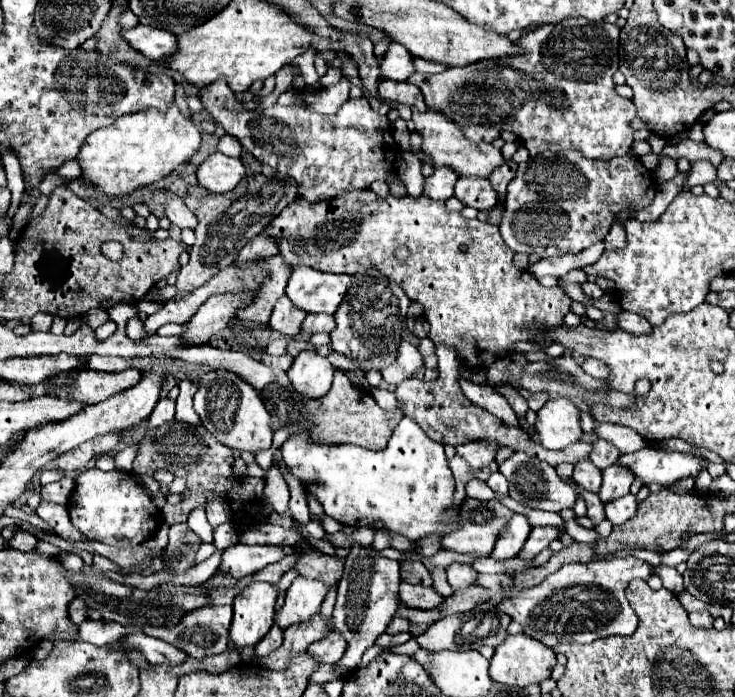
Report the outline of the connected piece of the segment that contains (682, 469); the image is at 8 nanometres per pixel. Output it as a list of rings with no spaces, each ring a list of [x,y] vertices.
[[[642,449],[636,453],[620,455],[618,463],[628,467],[646,485],[648,483],[672,485],[686,477],[698,477],[700,471],[708,467],[708,461],[698,453],[690,453],[690,451],[668,453],[662,449]]]

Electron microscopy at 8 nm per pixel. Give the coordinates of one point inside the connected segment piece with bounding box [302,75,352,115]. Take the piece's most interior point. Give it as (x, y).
(326, 101)

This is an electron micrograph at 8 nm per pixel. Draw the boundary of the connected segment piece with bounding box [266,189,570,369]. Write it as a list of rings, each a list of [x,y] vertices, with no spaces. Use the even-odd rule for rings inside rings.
[[[366,189],[366,191],[346,191],[346,195],[336,195],[328,201],[318,201],[318,203],[310,203],[306,201],[304,197],[298,197],[294,199],[266,229],[270,235],[278,237],[280,239],[280,255],[290,261],[292,267],[300,267],[300,265],[308,265],[312,269],[318,269],[318,271],[328,271],[328,273],[356,273],[360,269],[366,269],[366,267],[376,267],[378,271],[382,271],[386,277],[390,277],[394,283],[402,285],[402,291],[406,293],[406,297],[410,301],[418,301],[422,307],[424,307],[424,321],[428,321],[430,325],[430,331],[428,331],[428,337],[432,339],[434,345],[446,345],[450,347],[456,355],[458,355],[458,363],[464,367],[464,369],[488,369],[490,365],[494,365],[496,361],[502,361],[510,355],[510,351],[514,351],[516,343],[520,341],[534,341],[538,335],[540,335],[540,329],[554,329],[554,327],[560,327],[564,323],[564,315],[570,311],[570,297],[556,285],[556,287],[544,287],[538,283],[538,279],[528,271],[528,269],[520,269],[514,265],[514,251],[510,251],[510,247],[506,247],[506,243],[502,241],[500,237],[500,231],[496,225],[492,223],[484,223],[484,221],[478,221],[478,219],[466,219],[462,217],[462,213],[456,213],[456,211],[448,211],[446,209],[446,203],[444,201],[436,201],[436,199],[430,199],[428,195],[420,195],[420,197],[410,197],[410,195],[404,195],[404,197],[394,197],[394,195],[388,195],[384,199],[380,199],[374,191]],[[396,247],[408,247],[410,249],[410,257],[406,261],[398,261],[394,257],[394,249]]]

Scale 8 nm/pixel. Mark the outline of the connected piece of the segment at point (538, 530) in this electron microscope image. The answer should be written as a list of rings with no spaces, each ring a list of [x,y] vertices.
[[[534,527],[526,545],[522,547],[522,551],[518,553],[520,559],[534,559],[542,549],[548,547],[550,541],[558,539],[560,537],[560,531],[556,527]]]

